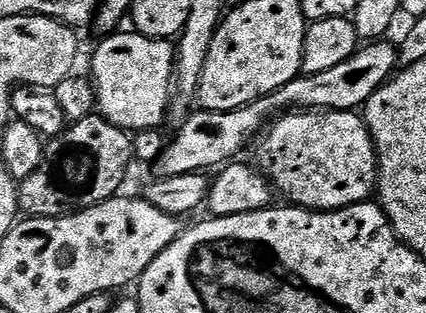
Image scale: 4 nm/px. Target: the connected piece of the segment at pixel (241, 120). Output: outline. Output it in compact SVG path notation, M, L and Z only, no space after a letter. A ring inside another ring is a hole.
M378 39L358 48L351 59L330 67L327 71L305 73L294 81L279 87L267 97L260 97L241 109L224 113L202 108L201 113L193 113L181 125L181 130L166 144L161 156L155 162L156 176L178 177L188 173L205 173L216 167L232 162L237 152L266 128L270 119L286 111L357 111L379 91L386 81L394 76L399 65L399 49L396 44L388 45L388 40Z

